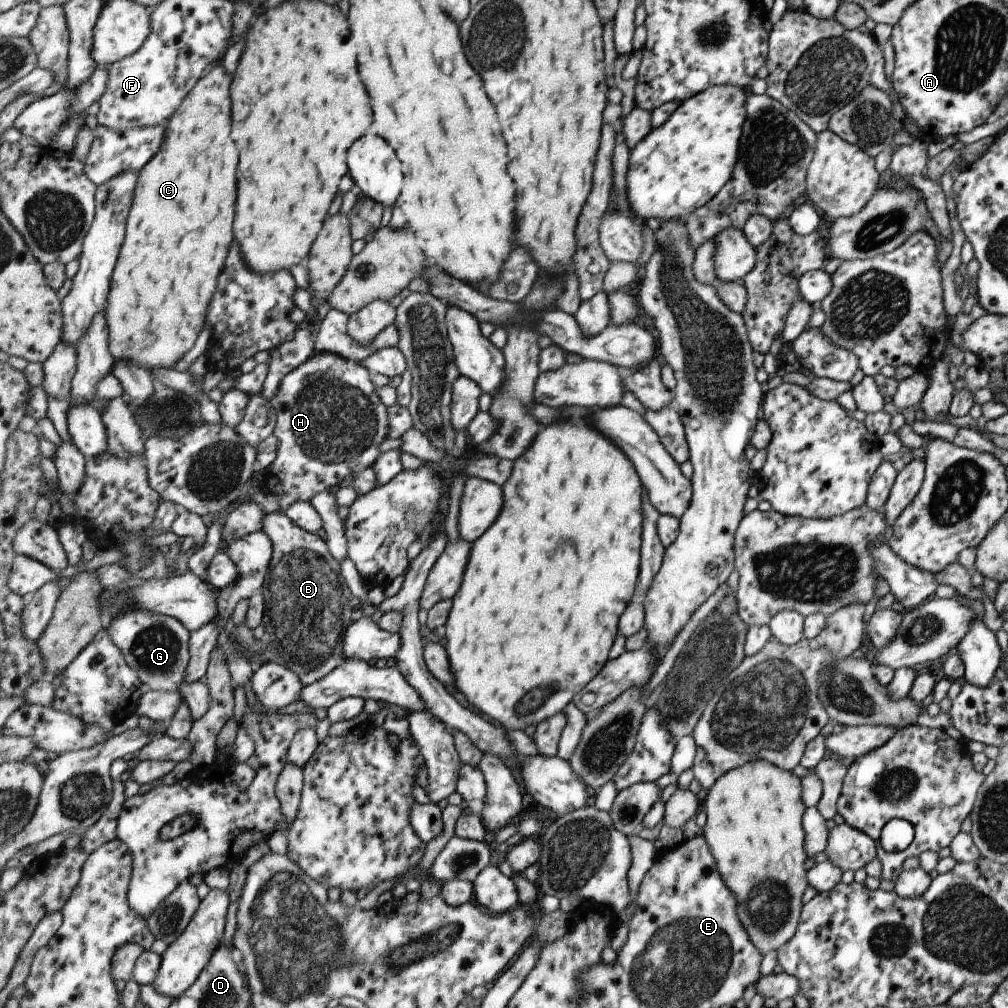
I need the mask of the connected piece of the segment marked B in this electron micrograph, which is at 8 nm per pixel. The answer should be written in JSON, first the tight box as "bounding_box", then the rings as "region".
{"bounding_box":[261,510,354,687],"region":[[[281,510],[270,513],[265,517],[263,531],[271,537],[274,544],[274,555],[271,559],[269,574],[267,575],[266,583],[261,588],[261,592],[266,598],[266,614],[265,618],[263,618],[263,622],[261,622],[264,627],[265,638],[274,649],[274,652],[278,655],[279,662],[292,668],[300,676],[301,680],[303,680],[303,684],[306,687],[327,677],[328,674],[331,674],[339,665],[345,662],[344,640],[348,635],[350,626],[353,624],[353,620],[351,620],[353,608],[351,608],[349,600],[354,597],[354,594],[347,584],[346,578],[342,574],[340,562],[334,556],[331,556],[329,546],[327,546],[327,542],[321,532],[311,533],[307,532],[307,530],[303,530],[303,528],[296,526],[294,522],[291,522],[291,518]]]}

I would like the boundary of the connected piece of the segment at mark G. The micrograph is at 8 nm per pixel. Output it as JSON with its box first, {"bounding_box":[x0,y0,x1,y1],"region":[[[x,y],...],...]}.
{"bounding_box":[107,609,190,693],"region":[[[139,609],[125,610],[107,625],[125,660],[137,671],[147,690],[177,693],[189,666],[190,630],[175,617]]]}

